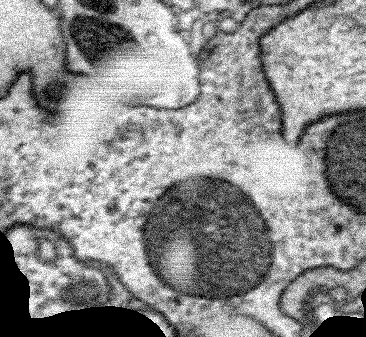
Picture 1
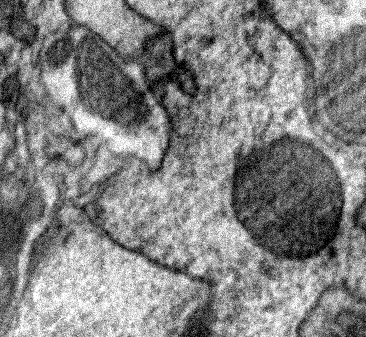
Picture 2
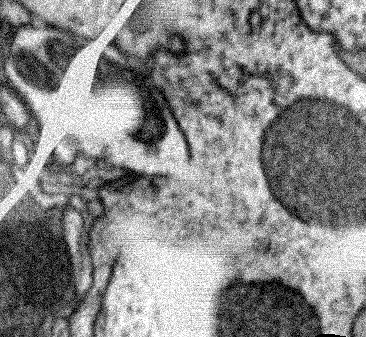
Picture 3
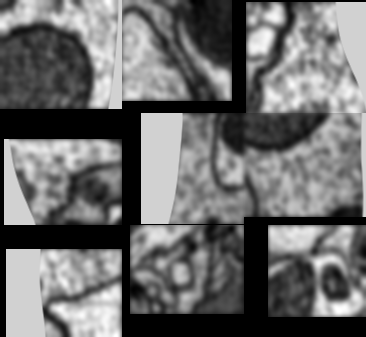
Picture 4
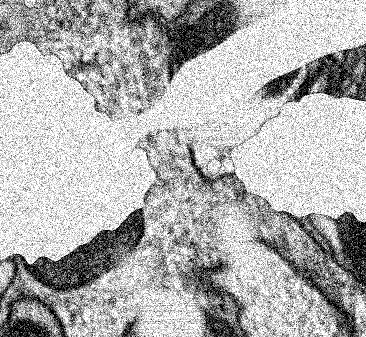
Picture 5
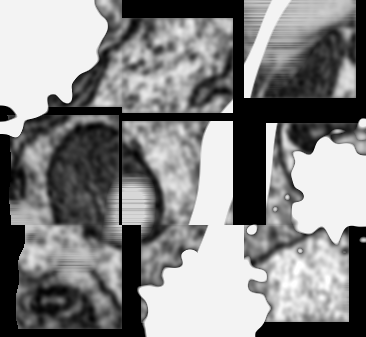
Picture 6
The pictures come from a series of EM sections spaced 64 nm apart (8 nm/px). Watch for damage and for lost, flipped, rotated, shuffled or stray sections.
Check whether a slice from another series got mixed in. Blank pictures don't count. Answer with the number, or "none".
none

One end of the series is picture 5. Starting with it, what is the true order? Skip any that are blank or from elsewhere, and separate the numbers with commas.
5, 3, 1, 4, 6, 2

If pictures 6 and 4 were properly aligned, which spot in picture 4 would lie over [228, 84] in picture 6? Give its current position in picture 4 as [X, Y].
[76, 217]

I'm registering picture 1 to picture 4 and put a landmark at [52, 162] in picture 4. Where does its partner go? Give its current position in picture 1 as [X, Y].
[30, 126]

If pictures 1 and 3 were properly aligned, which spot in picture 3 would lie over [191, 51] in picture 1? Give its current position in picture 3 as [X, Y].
[125, 167]

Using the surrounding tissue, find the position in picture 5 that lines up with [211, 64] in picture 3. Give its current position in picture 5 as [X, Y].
[117, 43]

